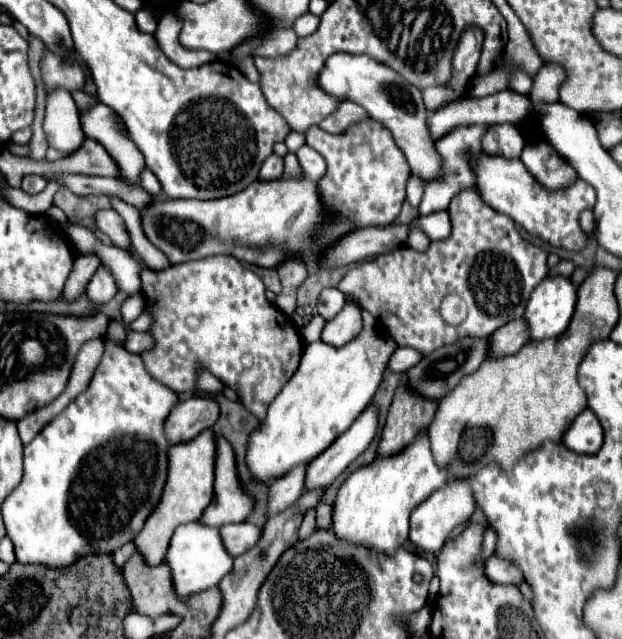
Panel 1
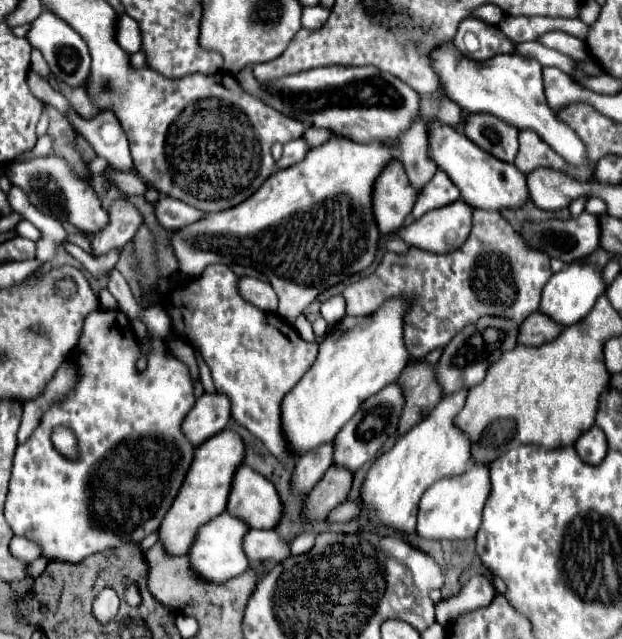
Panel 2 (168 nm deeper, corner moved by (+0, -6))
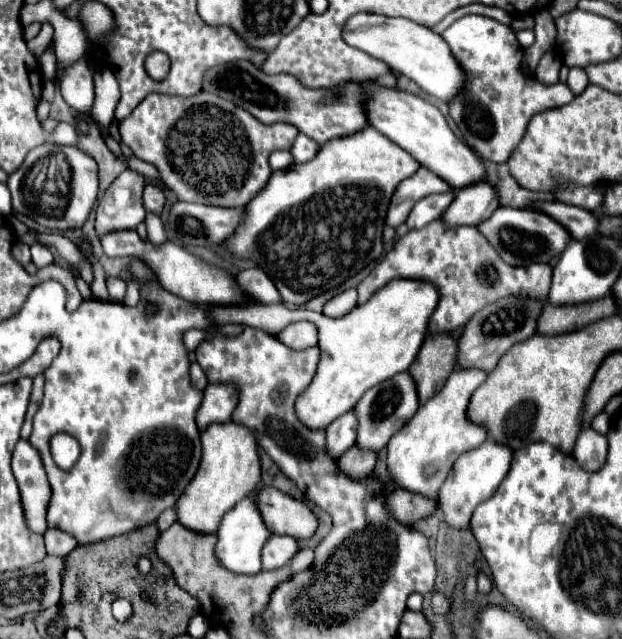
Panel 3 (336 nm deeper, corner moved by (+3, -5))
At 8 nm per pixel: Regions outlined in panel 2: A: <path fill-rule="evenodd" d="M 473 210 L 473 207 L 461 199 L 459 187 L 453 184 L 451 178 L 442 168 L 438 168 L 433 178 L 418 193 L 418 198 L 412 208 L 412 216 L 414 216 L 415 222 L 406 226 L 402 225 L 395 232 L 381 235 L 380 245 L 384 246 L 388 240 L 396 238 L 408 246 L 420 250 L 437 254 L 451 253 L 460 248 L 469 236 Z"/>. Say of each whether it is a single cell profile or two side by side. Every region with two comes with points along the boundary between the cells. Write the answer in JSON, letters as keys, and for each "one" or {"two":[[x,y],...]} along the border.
{"A":{"two":[[460,199],[442,207],[431,209],[415,219]]}}

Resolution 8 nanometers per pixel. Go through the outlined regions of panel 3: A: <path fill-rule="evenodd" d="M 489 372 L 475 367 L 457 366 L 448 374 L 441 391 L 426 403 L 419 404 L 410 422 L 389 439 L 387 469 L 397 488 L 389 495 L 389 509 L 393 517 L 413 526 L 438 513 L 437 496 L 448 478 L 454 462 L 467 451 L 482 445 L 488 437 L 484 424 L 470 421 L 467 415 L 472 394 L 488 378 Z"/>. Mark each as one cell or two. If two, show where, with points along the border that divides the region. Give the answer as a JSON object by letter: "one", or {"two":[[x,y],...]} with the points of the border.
{"A":{"two":[[397,486],[415,491],[425,497],[436,497]]}}

